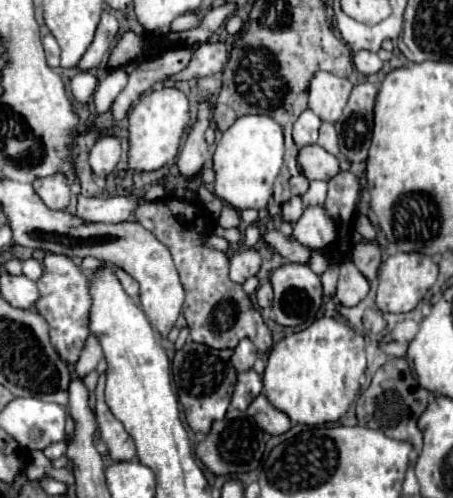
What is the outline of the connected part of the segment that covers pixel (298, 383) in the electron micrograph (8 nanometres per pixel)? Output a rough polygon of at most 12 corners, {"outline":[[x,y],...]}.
{"outline":[[334,317],[278,341],[264,395],[292,423],[338,421],[364,337]]}

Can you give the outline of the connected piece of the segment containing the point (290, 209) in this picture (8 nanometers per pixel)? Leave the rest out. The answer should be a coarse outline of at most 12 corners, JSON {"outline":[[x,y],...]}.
{"outline":[[300,197],[282,205],[282,221],[294,225],[302,213]]}

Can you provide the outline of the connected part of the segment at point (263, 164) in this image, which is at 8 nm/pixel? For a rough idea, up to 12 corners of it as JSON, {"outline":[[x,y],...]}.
{"outline":[[244,115],[214,151],[214,193],[264,209],[282,167],[282,127]]}

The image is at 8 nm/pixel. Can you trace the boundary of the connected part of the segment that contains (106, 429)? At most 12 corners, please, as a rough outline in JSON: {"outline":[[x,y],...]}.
{"outline":[[104,373],[96,385],[100,437],[112,461],[132,461],[134,441],[104,401]]}

